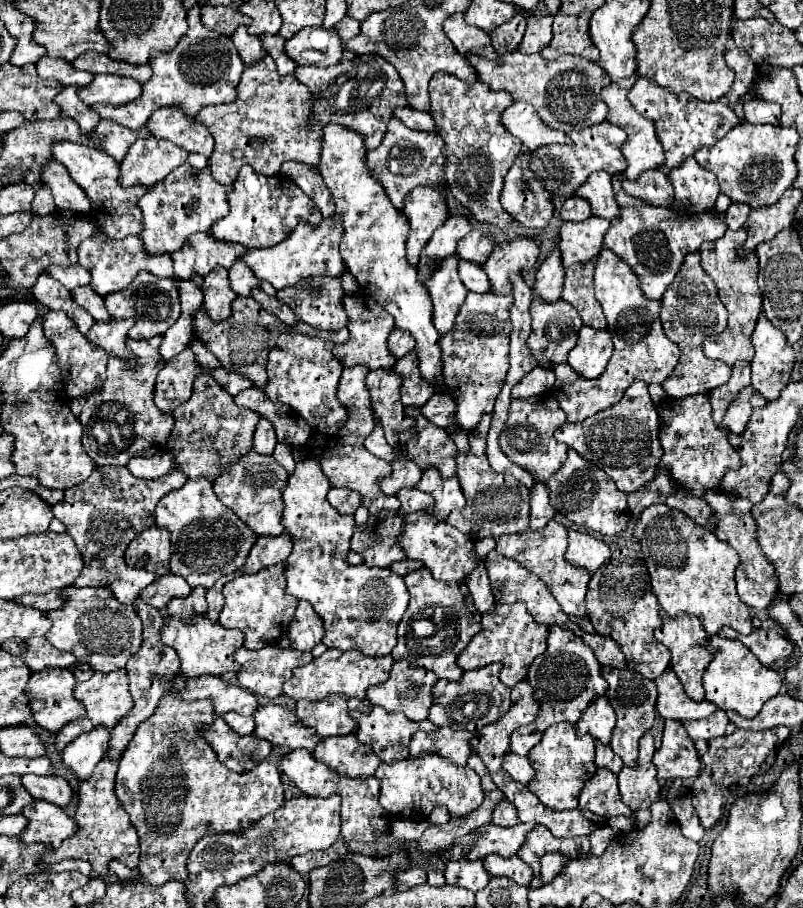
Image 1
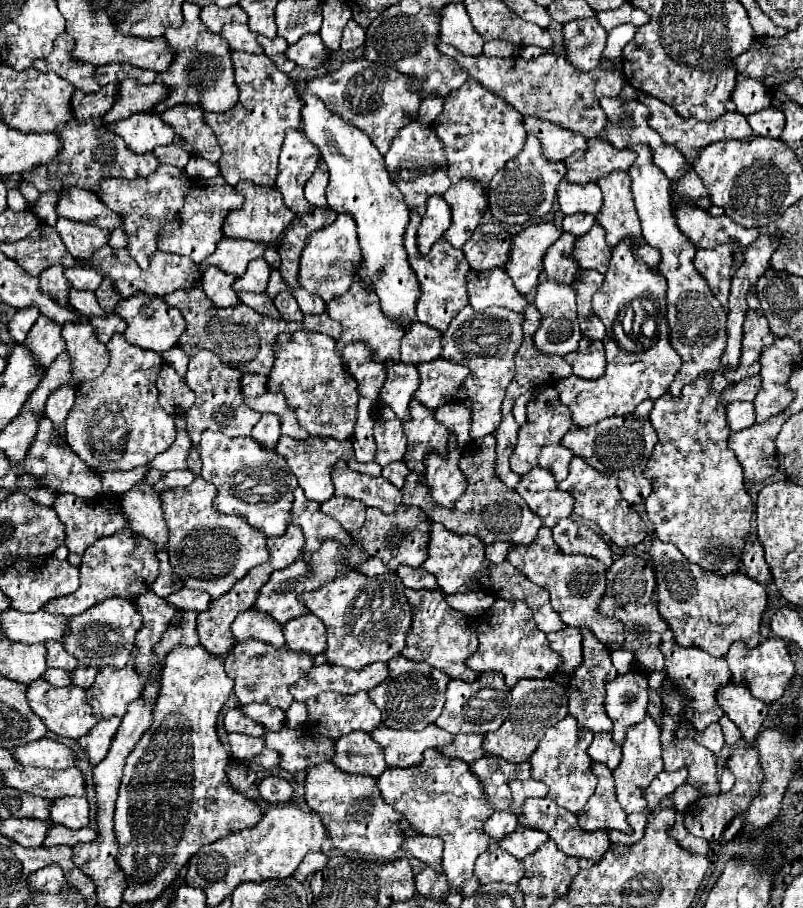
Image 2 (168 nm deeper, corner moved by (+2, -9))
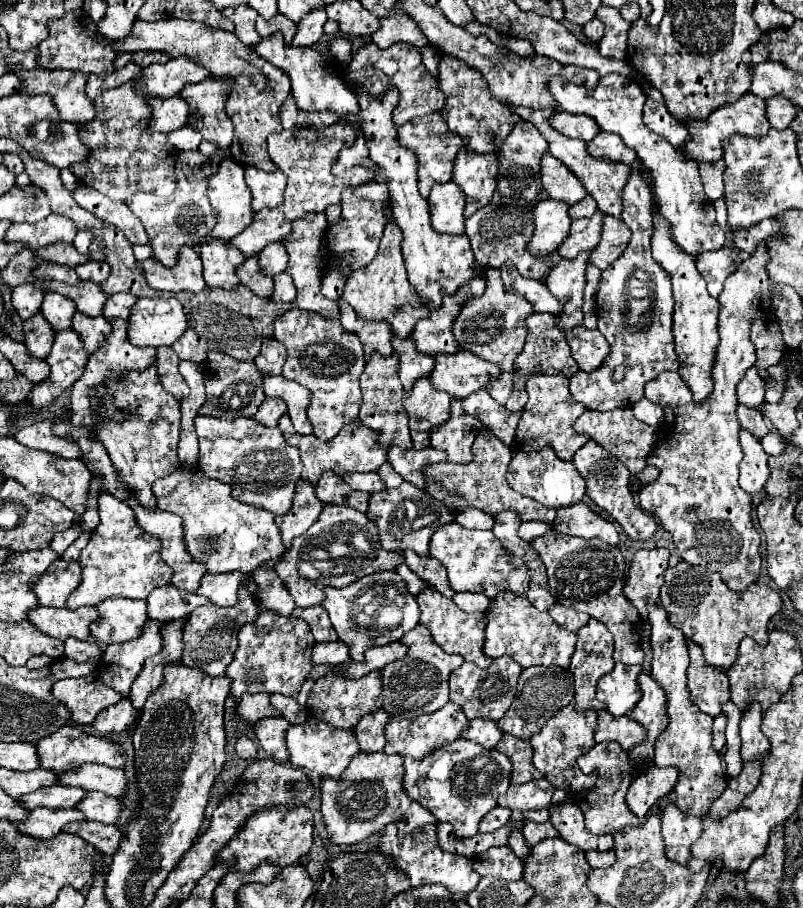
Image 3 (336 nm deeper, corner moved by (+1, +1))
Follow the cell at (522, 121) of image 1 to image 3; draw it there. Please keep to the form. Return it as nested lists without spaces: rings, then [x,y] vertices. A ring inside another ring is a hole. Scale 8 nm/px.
[[[555,113],[549,117],[549,123],[553,129],[557,129],[561,135],[581,141],[591,141],[601,129],[599,125],[585,115],[573,115],[573,113]]]

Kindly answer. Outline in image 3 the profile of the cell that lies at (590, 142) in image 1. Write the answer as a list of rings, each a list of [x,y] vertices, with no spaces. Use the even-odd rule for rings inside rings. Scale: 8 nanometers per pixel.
[[[599,133],[593,141],[587,143],[587,151],[593,155],[593,157],[609,157],[613,161],[623,161],[623,163],[629,163],[633,165],[637,159],[635,159],[635,151],[629,149],[621,137],[617,135],[611,135],[611,133]]]

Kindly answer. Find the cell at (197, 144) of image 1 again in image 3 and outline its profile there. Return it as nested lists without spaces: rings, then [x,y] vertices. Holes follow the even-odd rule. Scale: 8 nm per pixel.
[[[205,79],[197,85],[189,85],[181,91],[189,105],[189,125],[193,125],[203,139],[215,143],[219,149],[227,149],[233,139],[233,123],[225,113],[225,99],[231,81]]]

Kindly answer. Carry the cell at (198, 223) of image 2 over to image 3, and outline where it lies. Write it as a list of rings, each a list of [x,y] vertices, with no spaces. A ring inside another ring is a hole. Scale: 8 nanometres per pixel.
[[[227,157],[227,159],[219,165],[217,173],[213,173],[213,177],[209,177],[207,197],[209,197],[209,201],[211,201],[211,207],[215,209],[217,223],[215,223],[213,231],[199,241],[199,245],[209,243],[209,241],[213,241],[213,239],[229,241],[231,237],[235,237],[237,233],[241,233],[241,231],[245,229],[245,225],[249,225],[249,221],[253,219],[253,211],[249,209],[251,193],[249,193],[249,187],[245,185],[245,171],[243,171],[243,167],[241,167],[237,161],[233,161],[231,157]]]

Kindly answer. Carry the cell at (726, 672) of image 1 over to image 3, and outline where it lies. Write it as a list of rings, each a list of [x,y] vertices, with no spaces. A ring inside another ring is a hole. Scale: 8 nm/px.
[[[757,701],[749,703],[749,709],[741,717],[741,743],[743,743],[741,757],[743,761],[761,759],[769,749],[769,741],[759,729],[761,717],[763,717],[763,711],[761,711],[761,705],[757,705]]]

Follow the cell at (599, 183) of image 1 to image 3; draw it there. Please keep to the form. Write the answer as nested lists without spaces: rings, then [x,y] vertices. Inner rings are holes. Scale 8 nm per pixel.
[[[545,153],[541,165],[543,165],[541,171],[543,171],[545,191],[553,199],[565,201],[567,205],[575,205],[577,201],[581,201],[587,195],[583,181],[579,181],[561,161],[557,161],[549,153]]]

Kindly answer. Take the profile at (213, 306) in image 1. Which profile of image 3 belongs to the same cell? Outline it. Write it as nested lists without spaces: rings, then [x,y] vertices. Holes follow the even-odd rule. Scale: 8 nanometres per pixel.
[[[211,241],[209,245],[201,245],[199,249],[203,267],[205,267],[205,283],[207,287],[235,289],[239,285],[235,269],[245,257],[225,241]]]

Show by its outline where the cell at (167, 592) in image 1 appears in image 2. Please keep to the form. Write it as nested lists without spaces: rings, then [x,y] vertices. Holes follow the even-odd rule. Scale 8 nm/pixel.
[[[184,587],[182,591],[170,595],[166,601],[176,605],[182,611],[198,611],[198,613],[202,613],[202,611],[210,609],[212,597],[206,591],[192,591],[192,589]]]

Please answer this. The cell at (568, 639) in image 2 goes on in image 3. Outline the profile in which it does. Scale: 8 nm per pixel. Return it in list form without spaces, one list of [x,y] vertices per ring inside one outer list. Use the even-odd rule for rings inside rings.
[[[553,605],[553,609],[549,609],[549,615],[551,619],[565,631],[571,631],[571,633],[577,633],[587,621],[589,621],[589,615],[587,613],[575,613],[573,609],[567,609],[563,605]]]

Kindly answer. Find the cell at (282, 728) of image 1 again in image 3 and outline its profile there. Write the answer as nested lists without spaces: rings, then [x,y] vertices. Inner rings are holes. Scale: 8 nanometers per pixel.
[[[309,717],[305,725],[293,725],[287,729],[285,733],[287,737],[287,749],[291,755],[291,763],[297,767],[305,767],[309,771],[315,771],[319,775],[327,775],[337,779],[345,767],[349,765],[349,761],[353,759],[353,755],[359,753],[357,749],[357,739],[353,737],[351,729],[337,729],[325,721],[319,721],[315,717]]]

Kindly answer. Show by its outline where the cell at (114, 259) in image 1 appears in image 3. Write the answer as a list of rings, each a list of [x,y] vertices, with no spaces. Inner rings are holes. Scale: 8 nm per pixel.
[[[181,247],[177,255],[177,263],[173,267],[165,267],[153,259],[137,261],[137,265],[141,267],[149,287],[157,291],[197,293],[207,287],[203,281],[203,265],[201,265],[199,253],[193,247]]]

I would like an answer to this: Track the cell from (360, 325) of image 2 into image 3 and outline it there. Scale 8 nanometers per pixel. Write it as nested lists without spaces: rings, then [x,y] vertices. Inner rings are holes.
[[[393,221],[389,225],[385,225],[379,253],[375,255],[371,265],[367,265],[365,269],[359,269],[357,273],[353,273],[347,279],[345,289],[339,299],[349,303],[355,309],[359,319],[387,323],[391,327],[393,335],[399,339],[407,339],[411,335],[417,319],[429,315],[429,309],[413,293],[413,289],[407,281],[407,271],[405,271],[403,257],[401,257],[401,231],[397,229],[397,225]]]

